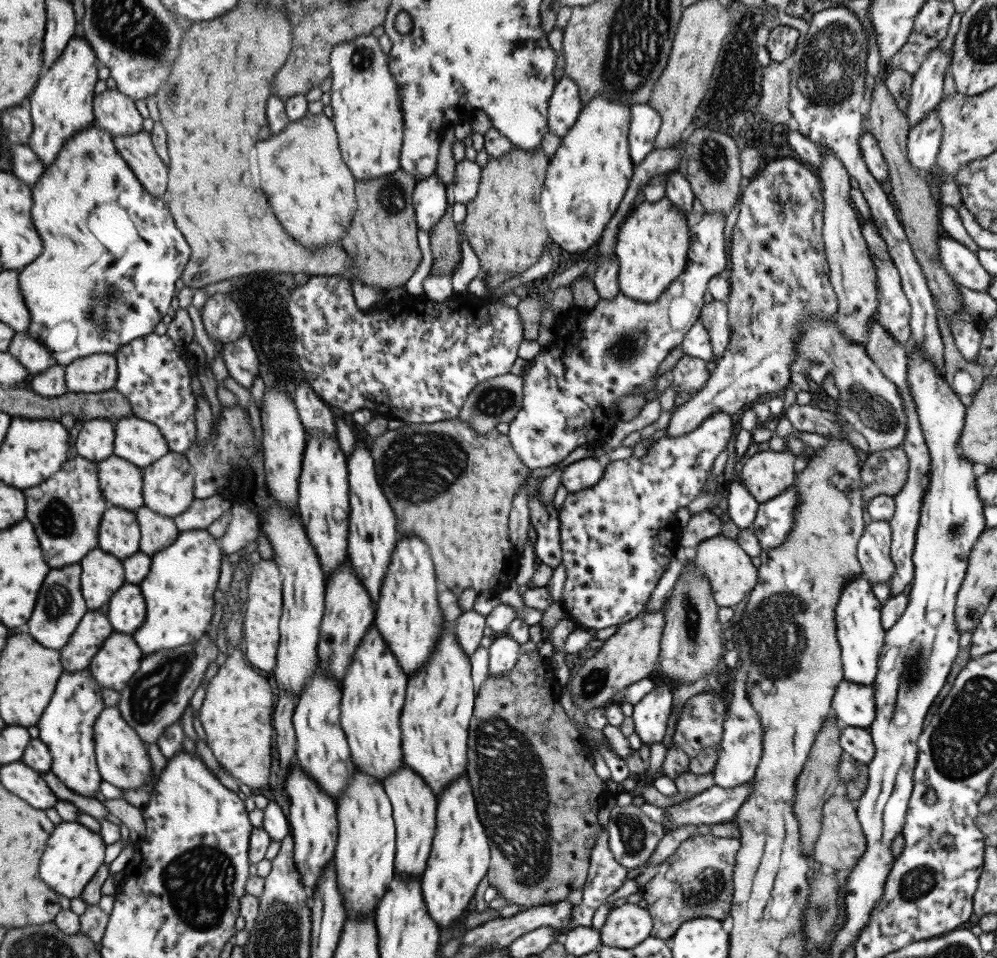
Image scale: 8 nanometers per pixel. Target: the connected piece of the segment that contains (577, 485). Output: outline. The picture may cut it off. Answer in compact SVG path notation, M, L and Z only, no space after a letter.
M594 456L586 457L564 467L561 485L568 489L568 493L575 493L594 486L602 478L604 471L605 465L600 464L599 459L596 459Z

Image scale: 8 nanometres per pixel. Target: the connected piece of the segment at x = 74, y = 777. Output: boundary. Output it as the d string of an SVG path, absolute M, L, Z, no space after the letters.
M85 668L79 671L63 671L56 683L56 690L44 709L37 727L39 728L39 739L48 746L53 756L52 771L70 791L93 797L96 792L102 790L102 778L100 776L95 755L95 734L94 725L105 707L105 700L102 696L101 685L91 676L91 670Z

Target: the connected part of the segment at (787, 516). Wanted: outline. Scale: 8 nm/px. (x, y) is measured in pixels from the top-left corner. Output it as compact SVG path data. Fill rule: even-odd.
M794 482L780 496L759 504L758 514L751 528L755 530L763 551L774 550L786 542L794 526L798 499Z

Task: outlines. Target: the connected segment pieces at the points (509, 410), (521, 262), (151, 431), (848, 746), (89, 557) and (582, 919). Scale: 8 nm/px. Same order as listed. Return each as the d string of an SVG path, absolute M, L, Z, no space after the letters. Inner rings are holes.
M512 372L483 380L468 395L458 418L470 424L477 434L485 435L500 422L510 422L523 403L523 377Z
M538 145L532 150L514 148L497 159L489 157L485 169L481 170L479 191L470 202L465 203L467 215L462 223L462 232L473 251L478 255L481 270L487 275L491 276L496 272L504 271L512 272L512 277L514 277L528 270L542 256L549 237L543 225L540 206L541 188L548 174L548 166L549 158Z
M131 416L115 423L114 455L141 469L170 452L165 436L153 423Z
M846 726L839 739L840 746L852 760L868 764L875 757L875 744L869 729Z
M101 549L88 552L80 560L81 590L88 611L96 611L125 583L123 561Z
M606 827L605 831L600 832L592 849L589 871L582 888L583 899L579 905L572 907L567 930L572 930L576 926L590 927L596 909L624 884L627 872L627 868L615 860L610 850Z

